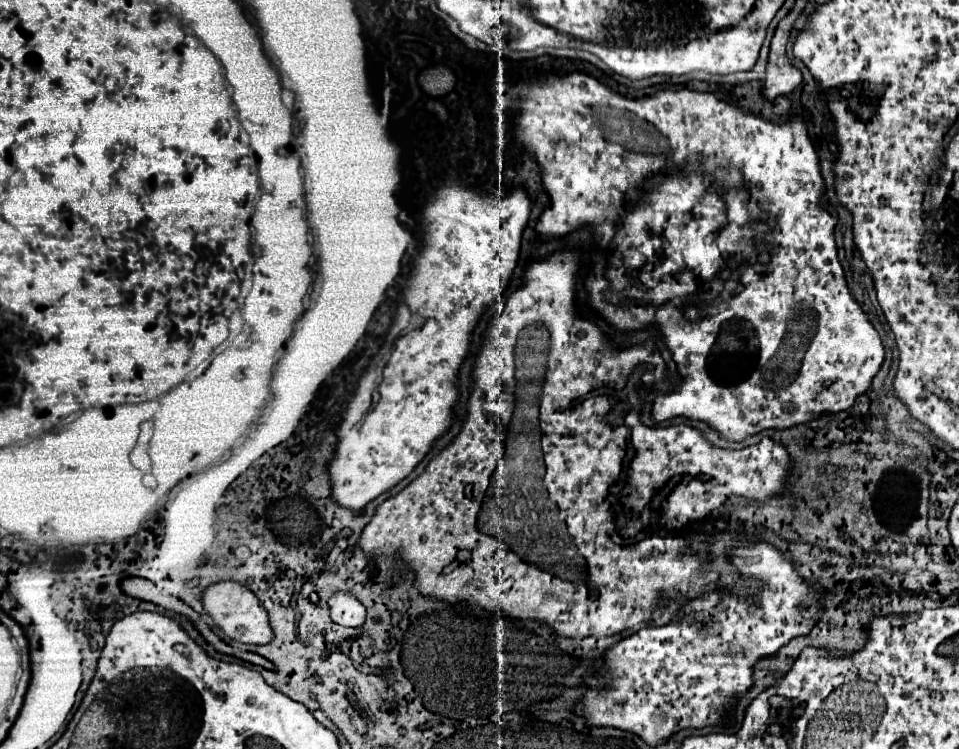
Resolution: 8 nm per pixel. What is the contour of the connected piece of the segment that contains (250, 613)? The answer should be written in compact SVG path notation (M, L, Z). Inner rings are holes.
M236 581L214 583L204 591L204 609L210 613L214 623L232 639L250 645L266 645L272 641L274 633L268 621L266 609L258 603L258 597L244 585Z

